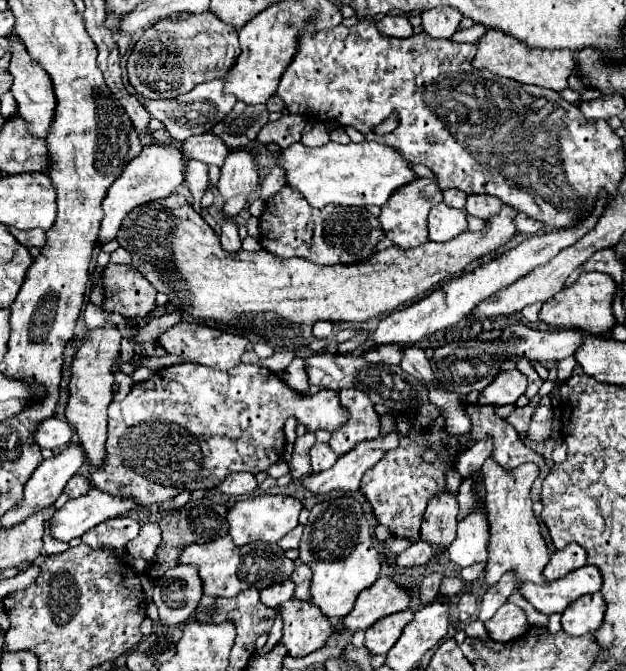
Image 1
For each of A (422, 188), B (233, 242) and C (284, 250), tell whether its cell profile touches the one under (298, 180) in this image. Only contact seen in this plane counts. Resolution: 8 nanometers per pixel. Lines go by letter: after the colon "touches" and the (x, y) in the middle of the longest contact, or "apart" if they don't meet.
A: touches (399, 188)
B: apart
C: touches (326, 204)

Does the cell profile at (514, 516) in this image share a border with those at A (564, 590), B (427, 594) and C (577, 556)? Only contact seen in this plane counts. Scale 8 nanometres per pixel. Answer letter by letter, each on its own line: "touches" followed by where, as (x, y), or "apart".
A: touches (533, 582)
B: apart
C: touches (543, 569)

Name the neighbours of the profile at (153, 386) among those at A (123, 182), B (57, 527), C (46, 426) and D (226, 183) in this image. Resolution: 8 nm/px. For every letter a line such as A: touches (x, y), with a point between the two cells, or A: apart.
A: apart
B: touches (119, 495)
C: apart
D: apart

